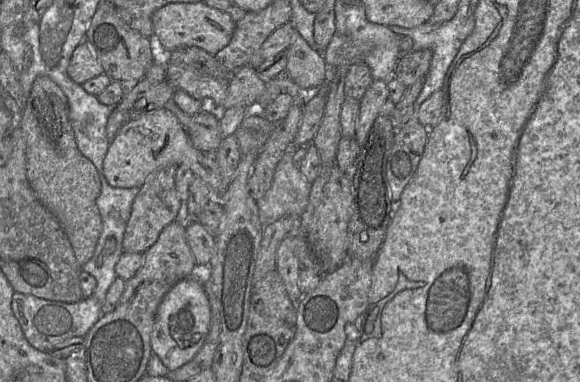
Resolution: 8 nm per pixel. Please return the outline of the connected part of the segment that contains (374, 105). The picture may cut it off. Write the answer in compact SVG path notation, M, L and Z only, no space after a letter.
M373 80L360 100L359 116L356 124L356 141L360 146L365 143L373 122L379 116L392 116L395 104L389 95L386 81Z

